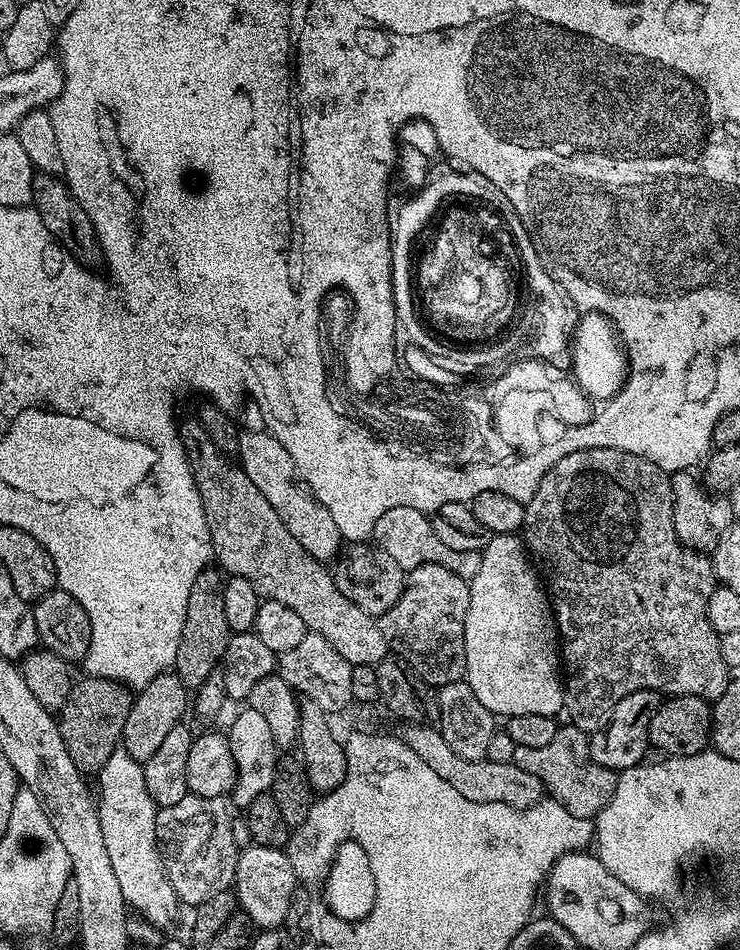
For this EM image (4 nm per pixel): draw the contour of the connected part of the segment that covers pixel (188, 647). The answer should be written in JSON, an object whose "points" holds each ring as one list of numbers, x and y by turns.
{"points":[[212,571,200,572,198,578,194,578,194,586,190,586,186,622,182,626,182,642,178,642,174,671,190,690,201,688,221,667,230,635,226,626,226,614,222,614,224,580,219,571]]}

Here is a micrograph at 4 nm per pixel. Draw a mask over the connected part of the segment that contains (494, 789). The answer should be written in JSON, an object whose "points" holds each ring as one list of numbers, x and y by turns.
{"points":[[413,724,407,725,405,731,400,734,404,744,410,746,422,762,430,766,443,781,461,794,462,798,470,802,486,802,487,804,505,804,511,808,526,809,539,804,545,795,544,783,534,774,524,772,514,764,506,762,494,762,490,759,467,760,460,754,455,754,450,749,449,743,442,738,442,734,433,725]]}

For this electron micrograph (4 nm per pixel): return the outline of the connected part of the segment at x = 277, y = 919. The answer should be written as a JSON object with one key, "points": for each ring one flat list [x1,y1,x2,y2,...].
{"points":[[252,844,236,857,234,891,239,907,252,920,257,929,280,928,286,914,292,909,296,892,298,870,290,862,284,848,271,848]]}

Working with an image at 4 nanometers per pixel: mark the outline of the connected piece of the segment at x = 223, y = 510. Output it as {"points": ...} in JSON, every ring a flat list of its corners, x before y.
{"points":[[192,418,179,425,180,437,184,442,186,458,190,462,190,474,194,474,194,486,198,490,198,498,202,498,202,510,206,518,206,526,210,530,210,542,212,543,212,555,215,563,220,563,219,567,223,569,228,576,237,576,246,578,254,590,258,590,261,600,273,600,282,602,282,606,290,606,310,632,318,633,342,658,346,658,348,664,357,664,358,666,375,666,381,664,389,655,388,643,386,638,382,638,379,619,366,610,361,610,359,606,354,606,342,590,334,582,331,571,321,561,314,559,306,550,302,550,302,545,282,526,282,518,274,514,274,506,266,502,266,497,258,491,258,486,246,478,243,468,239,463,233,462,223,452,210,442,210,434,200,424,199,419]]}

